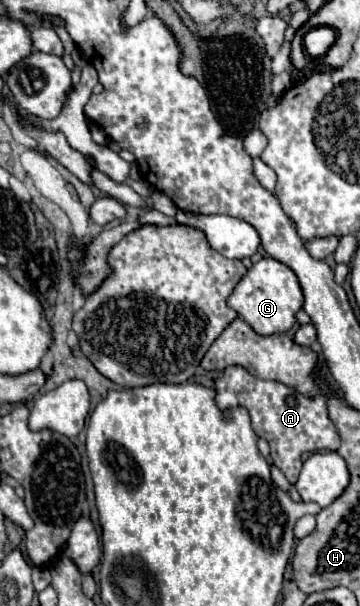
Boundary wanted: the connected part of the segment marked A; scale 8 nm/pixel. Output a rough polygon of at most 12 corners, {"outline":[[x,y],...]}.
{"outline":[[242,366],[218,408],[248,408],[290,484],[304,452],[338,450],[324,392],[304,396]]}

